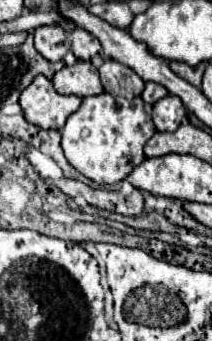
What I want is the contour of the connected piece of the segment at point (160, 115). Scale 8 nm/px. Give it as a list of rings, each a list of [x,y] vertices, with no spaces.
[[[166,95],[154,103],[152,119],[158,131],[176,131],[186,115],[182,101],[174,95]]]

